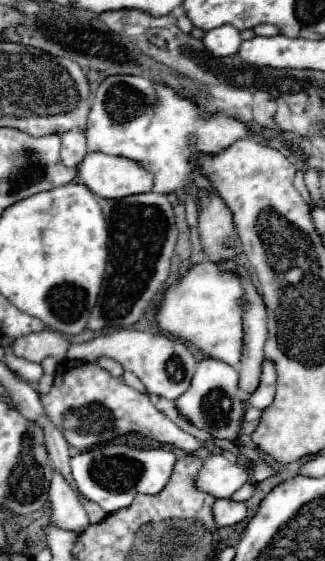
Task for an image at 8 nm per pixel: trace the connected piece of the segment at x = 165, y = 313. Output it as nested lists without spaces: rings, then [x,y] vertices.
[[[233,262],[195,264],[183,278],[165,290],[155,312],[155,326],[161,332],[169,332],[175,338],[191,342],[203,354],[235,366],[241,360],[243,340],[241,298],[243,284],[235,274]]]

